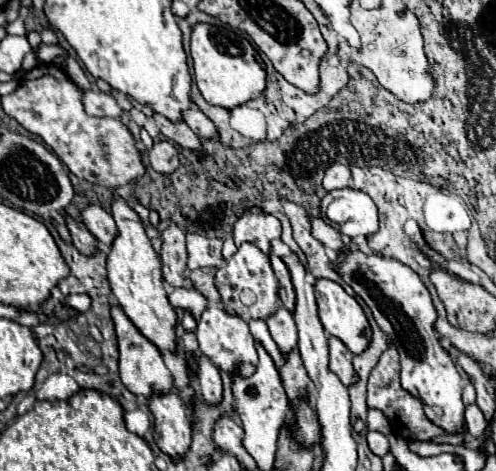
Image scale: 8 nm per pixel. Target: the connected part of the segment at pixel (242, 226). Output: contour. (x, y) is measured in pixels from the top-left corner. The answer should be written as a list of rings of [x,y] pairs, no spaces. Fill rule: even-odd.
[[[242,213],[234,223],[234,241],[254,243],[262,253],[270,253],[272,241],[280,239],[282,223],[270,213]]]

